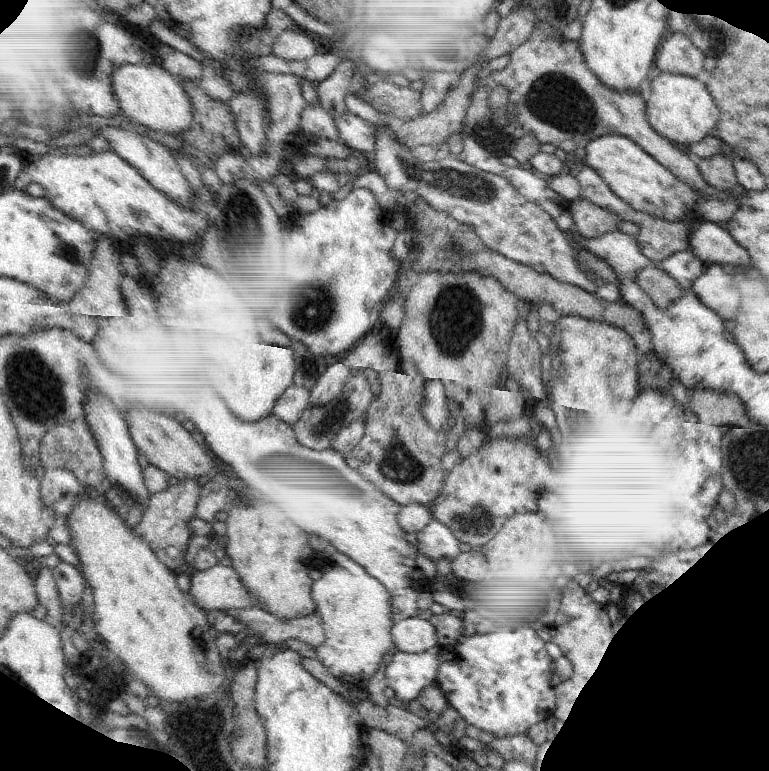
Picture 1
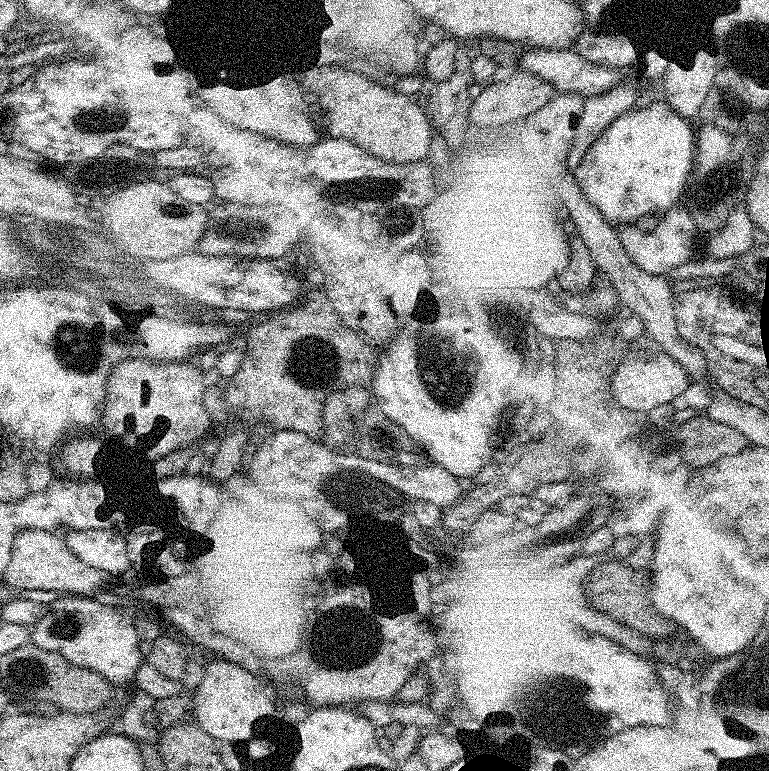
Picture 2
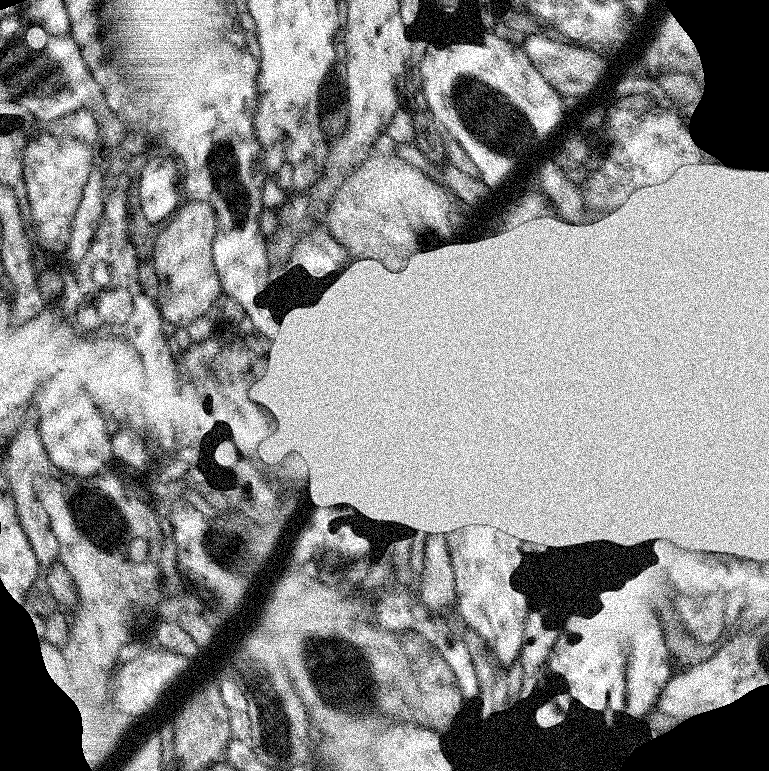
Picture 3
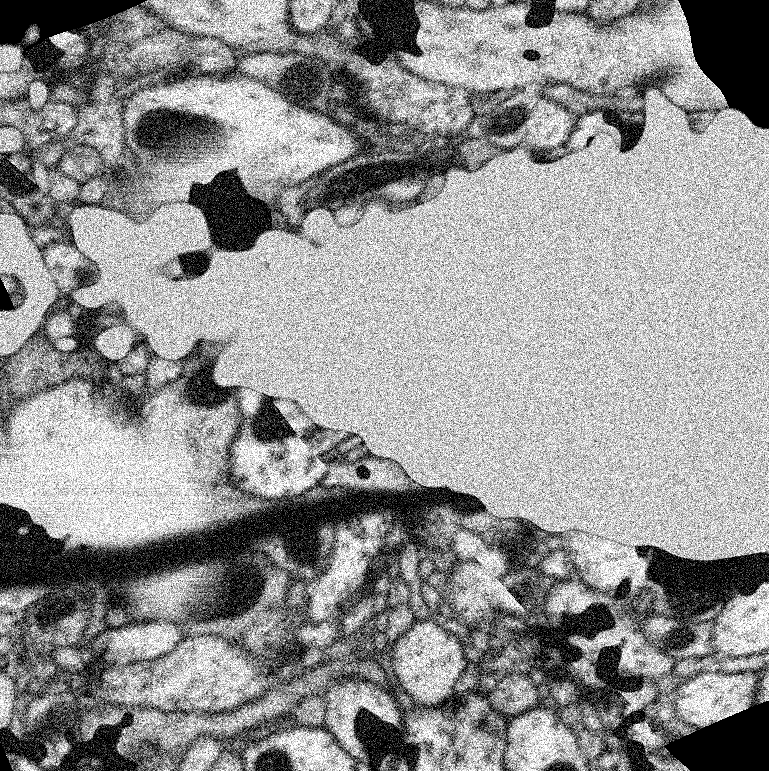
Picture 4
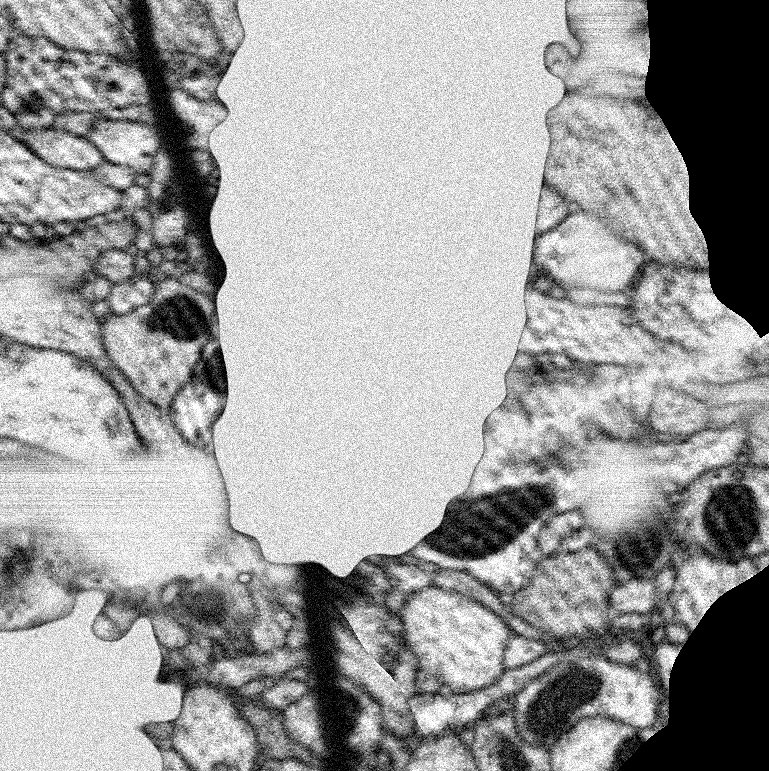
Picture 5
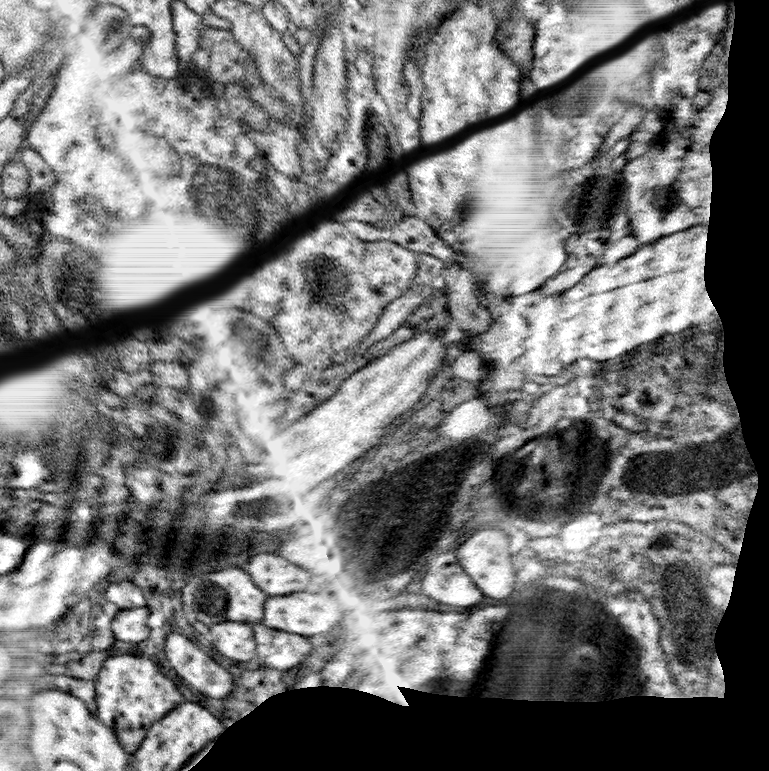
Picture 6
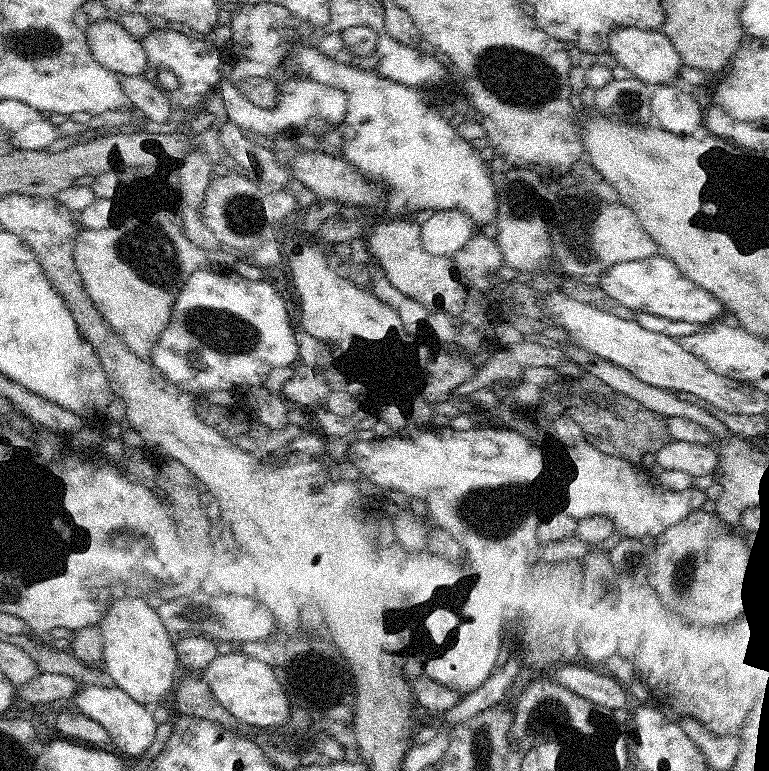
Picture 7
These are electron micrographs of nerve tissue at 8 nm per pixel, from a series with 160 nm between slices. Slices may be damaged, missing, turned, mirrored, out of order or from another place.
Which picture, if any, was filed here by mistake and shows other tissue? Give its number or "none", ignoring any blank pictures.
6

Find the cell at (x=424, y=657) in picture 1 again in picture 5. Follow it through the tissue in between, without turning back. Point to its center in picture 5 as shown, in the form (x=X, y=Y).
(x=126, y=142)

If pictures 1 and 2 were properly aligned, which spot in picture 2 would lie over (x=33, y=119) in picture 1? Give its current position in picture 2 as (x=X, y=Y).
(x=706, y=298)

